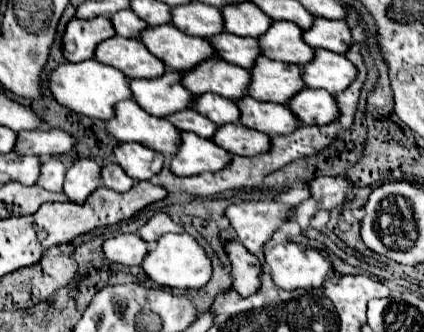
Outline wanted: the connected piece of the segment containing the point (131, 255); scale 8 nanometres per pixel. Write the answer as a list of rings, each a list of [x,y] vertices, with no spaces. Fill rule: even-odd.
[[[131,233],[131,235],[117,235],[117,237],[111,237],[103,243],[103,251],[105,251],[105,257],[109,261],[115,261],[115,263],[121,263],[121,265],[141,265],[145,255],[149,253],[149,243],[145,243],[139,235]]]

